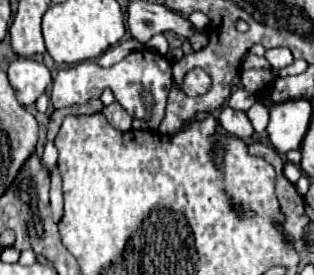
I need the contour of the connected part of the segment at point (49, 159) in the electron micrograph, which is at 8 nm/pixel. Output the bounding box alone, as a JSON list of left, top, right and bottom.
[41,143,57,173]

